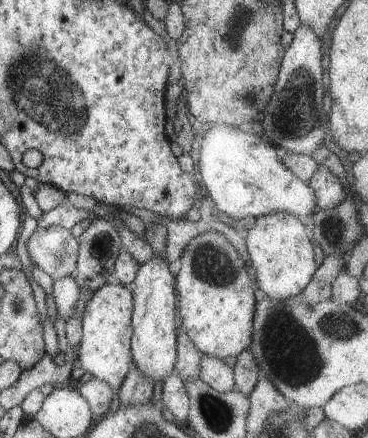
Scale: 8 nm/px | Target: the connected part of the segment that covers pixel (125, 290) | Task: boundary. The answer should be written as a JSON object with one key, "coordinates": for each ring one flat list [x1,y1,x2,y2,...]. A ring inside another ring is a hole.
{"coordinates":[[122,251,114,264,113,274,119,279,119,285,103,285,96,293,93,293,87,302,87,307,83,311,82,322,82,341,76,349,76,364,85,370,85,373,90,373,95,379,99,379,111,385,115,397,109,408,107,415,114,414,121,406,119,399,119,387,123,385,123,379,126,379,129,371,134,369,133,355,131,354,131,341,133,337,133,295,132,284,134,283,137,271,139,271,140,264,127,251]]}

